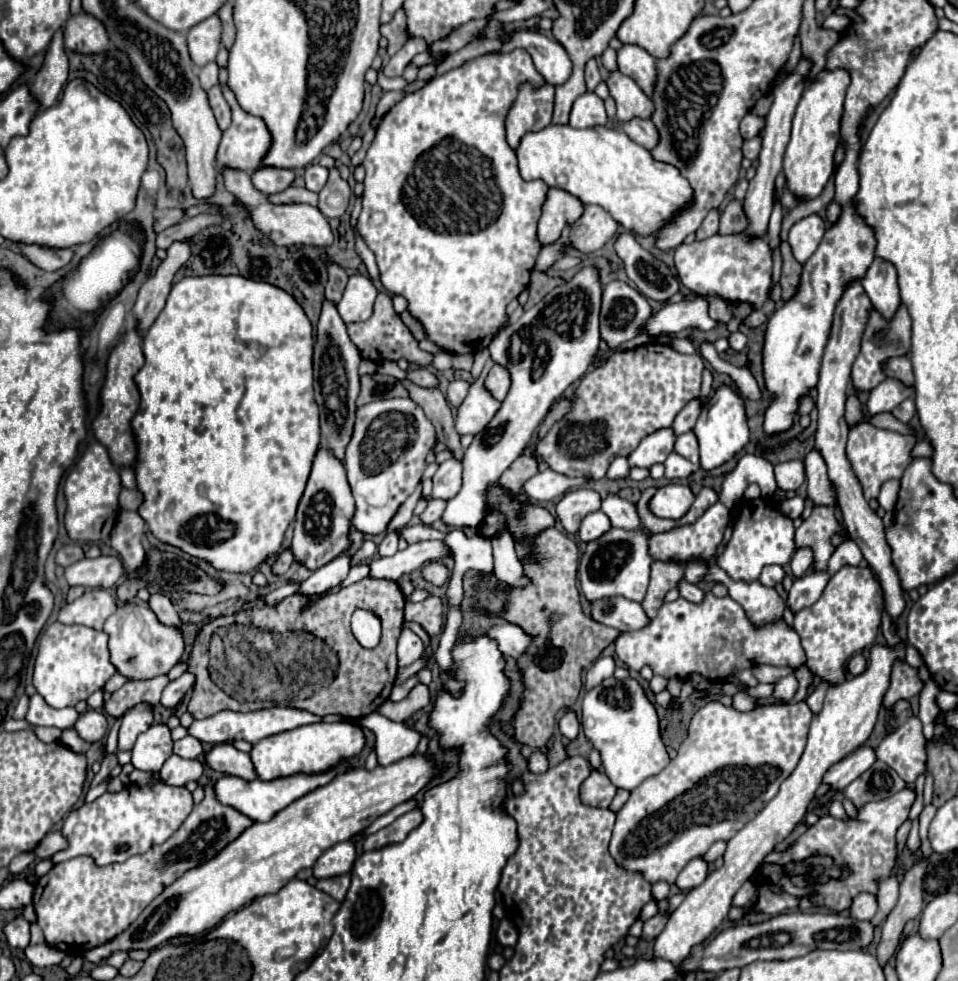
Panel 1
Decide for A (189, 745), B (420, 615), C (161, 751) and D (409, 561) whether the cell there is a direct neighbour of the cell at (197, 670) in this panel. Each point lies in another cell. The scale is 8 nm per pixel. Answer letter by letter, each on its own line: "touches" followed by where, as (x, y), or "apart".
A: apart
B: touches (403, 610)
C: apart
D: touches (382, 578)

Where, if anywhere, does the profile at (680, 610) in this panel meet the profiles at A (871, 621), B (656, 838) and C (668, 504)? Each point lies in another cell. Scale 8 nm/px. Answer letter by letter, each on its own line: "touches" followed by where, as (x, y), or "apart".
A: touches (800, 643)
B: touches (746, 711)
C: apart

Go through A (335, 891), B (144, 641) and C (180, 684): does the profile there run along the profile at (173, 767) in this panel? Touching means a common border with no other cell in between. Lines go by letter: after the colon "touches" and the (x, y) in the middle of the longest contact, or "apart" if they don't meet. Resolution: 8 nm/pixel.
A: apart
B: apart
C: apart

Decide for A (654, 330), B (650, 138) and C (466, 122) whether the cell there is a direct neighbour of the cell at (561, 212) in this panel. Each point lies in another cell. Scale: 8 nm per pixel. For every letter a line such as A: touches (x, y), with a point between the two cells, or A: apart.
A: apart
B: apart
C: touches (539, 219)

